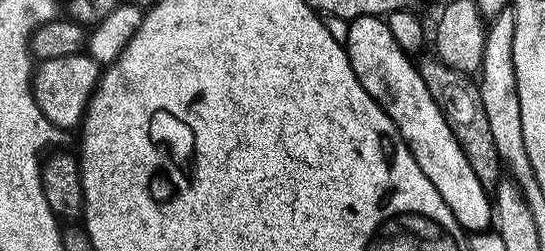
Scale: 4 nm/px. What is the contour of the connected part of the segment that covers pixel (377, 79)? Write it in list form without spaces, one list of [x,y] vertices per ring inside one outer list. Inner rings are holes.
[[[363,17],[352,20],[347,57],[353,66],[353,74],[365,86],[365,90],[387,111],[389,118],[399,128],[401,138],[409,146],[417,166],[425,170],[425,178],[437,186],[437,194],[445,198],[445,206],[453,210],[453,218],[465,230],[487,230],[493,224],[493,200],[473,172],[465,150],[453,136],[445,114],[438,108],[429,89],[425,86],[416,61],[403,52],[397,39],[390,33],[386,19]]]

